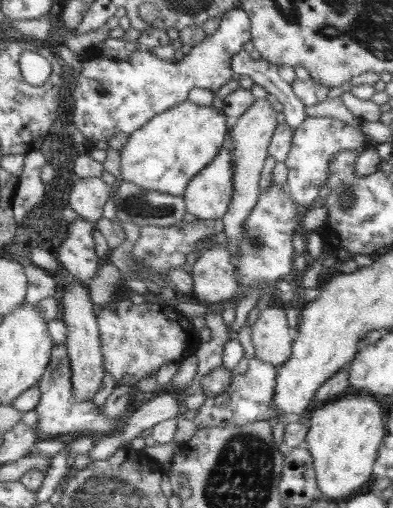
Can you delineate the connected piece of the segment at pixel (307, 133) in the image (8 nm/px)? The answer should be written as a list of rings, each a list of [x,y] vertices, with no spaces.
[[[306,115],[300,126],[294,130],[292,144],[284,161],[287,170],[284,186],[287,194],[300,209],[311,208],[319,202],[318,187],[326,184],[329,164],[335,154],[342,150],[352,150],[360,155],[368,146],[358,127],[355,129],[332,117]]]

